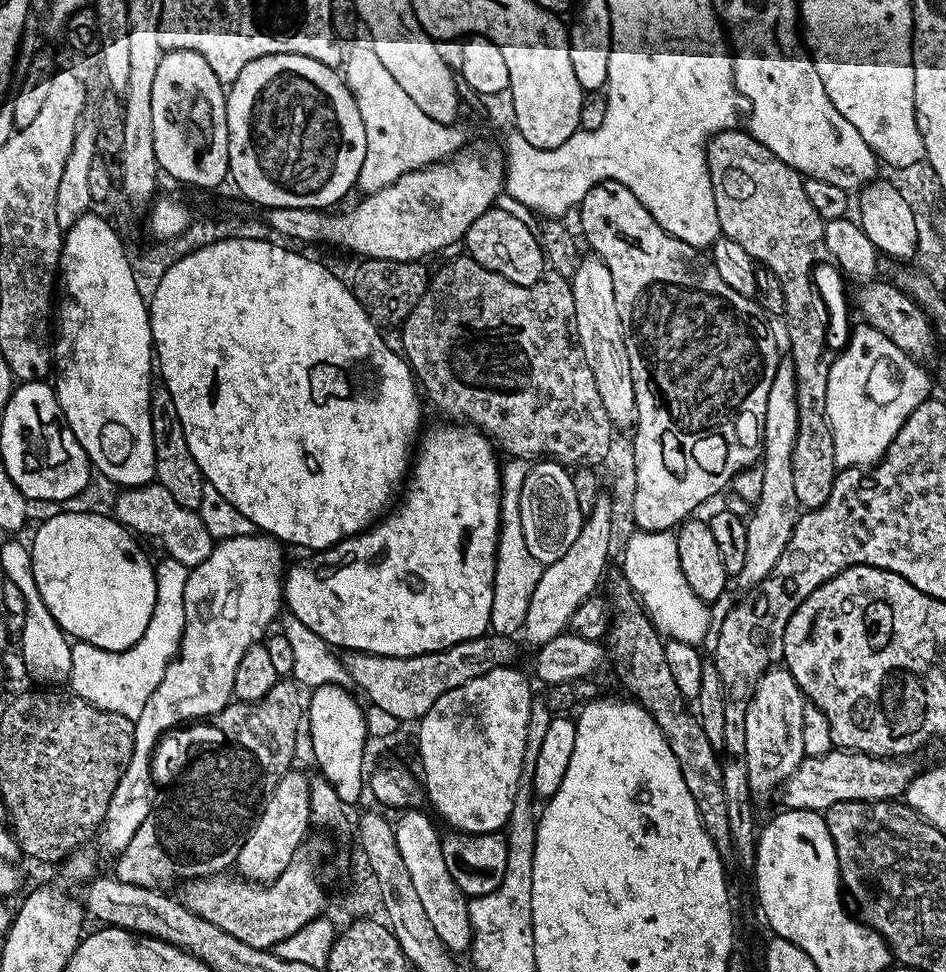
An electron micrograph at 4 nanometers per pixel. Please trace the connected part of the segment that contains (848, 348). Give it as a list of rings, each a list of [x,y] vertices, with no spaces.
[[[861,323],[860,328],[853,327],[848,337],[847,343],[844,345],[840,356],[831,361],[828,369],[828,385],[826,386],[826,414],[830,422],[830,430],[834,434],[834,454],[836,455],[837,469],[842,468],[862,468],[871,466],[884,456],[885,450],[890,446],[890,442],[894,438],[894,434],[898,434],[898,430],[902,426],[902,422],[906,422],[909,414],[920,405],[923,400],[929,399],[928,392],[928,376],[923,372],[921,365],[913,360],[908,353],[902,351],[898,346],[894,346],[894,342],[890,342],[890,338],[886,338],[886,334],[882,334],[878,330],[874,330],[869,324]]]

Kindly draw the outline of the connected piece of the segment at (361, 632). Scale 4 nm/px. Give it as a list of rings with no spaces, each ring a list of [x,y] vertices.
[[[444,422],[437,428],[425,431],[419,437],[418,447],[414,452],[414,463],[403,489],[404,501],[397,503],[379,522],[372,525],[359,536],[339,540],[332,547],[317,551],[309,560],[287,569],[284,577],[284,599],[287,611],[295,614],[303,625],[320,635],[325,643],[336,650],[350,652],[369,652],[379,656],[417,656],[446,650],[458,642],[473,640],[489,631],[491,599],[494,597],[496,548],[499,546],[500,530],[500,477],[501,461],[496,461],[498,448],[485,433],[475,426],[464,422]]]

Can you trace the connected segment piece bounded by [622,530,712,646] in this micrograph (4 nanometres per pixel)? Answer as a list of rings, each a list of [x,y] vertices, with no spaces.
[[[633,531],[633,536],[629,538],[628,545],[624,548],[624,572],[623,579],[627,580],[644,606],[644,611],[652,619],[652,624],[668,640],[681,640],[687,644],[703,645],[703,640],[708,636],[708,627],[712,624],[712,616],[708,613],[709,605],[686,583],[686,578],[682,574],[682,566],[678,566],[678,546],[675,535],[671,531],[667,532],[642,532]]]

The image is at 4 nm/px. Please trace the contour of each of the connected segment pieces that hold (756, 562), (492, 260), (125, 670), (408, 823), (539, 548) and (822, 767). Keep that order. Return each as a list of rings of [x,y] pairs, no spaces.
[[[781,359],[780,364],[776,368],[774,374],[774,382],[770,386],[770,398],[766,398],[766,414],[764,415],[764,435],[762,437],[762,465],[764,469],[760,472],[760,497],[757,498],[756,504],[754,500],[754,507],[751,509],[750,515],[747,517],[746,523],[748,529],[746,530],[746,562],[742,565],[742,570],[734,577],[735,583],[740,583],[744,590],[751,590],[760,584],[766,578],[766,574],[770,574],[770,570],[774,570],[774,562],[778,562],[778,558],[782,558],[782,550],[786,550],[786,542],[790,542],[790,538],[794,535],[795,526],[798,524],[798,516],[796,520],[796,512],[798,513],[798,505],[796,503],[796,495],[794,494],[794,437],[798,434],[798,402],[796,401],[796,371],[792,365],[791,359]]]
[[[491,207],[470,226],[464,235],[467,255],[473,256],[479,264],[486,266],[494,274],[502,274],[502,278],[510,278],[518,286],[530,286],[538,282],[546,271],[544,251],[540,245],[540,237],[521,219],[514,218],[505,210]]]
[[[164,558],[161,564],[155,565],[156,605],[154,614],[148,623],[148,629],[132,648],[121,652],[107,652],[93,644],[72,644],[72,678],[71,691],[86,702],[114,714],[136,720],[146,706],[146,698],[154,694],[158,682],[168,669],[168,661],[177,659],[180,651],[180,639],[186,622],[184,609],[184,591],[186,578],[190,569],[182,562]]]
[[[404,810],[395,817],[394,827],[398,850],[402,854],[402,862],[410,879],[414,882],[414,891],[418,893],[426,915],[434,925],[438,938],[453,954],[467,953],[472,946],[472,927],[468,913],[469,897],[462,890],[458,890],[458,882],[450,878],[450,870],[446,870],[446,858],[442,858],[442,832],[436,829],[437,821],[431,815],[420,812],[424,810]]]
[[[551,458],[533,463],[526,474],[521,494],[522,532],[527,549],[542,565],[553,564],[570,550],[584,525],[584,515],[574,494],[572,472],[563,463]]]
[[[833,750],[825,756],[805,756],[792,777],[779,789],[781,805],[794,810],[825,813],[834,802],[855,800],[894,800],[903,797],[908,783],[918,775],[918,768],[908,758],[885,758],[865,752]]]

